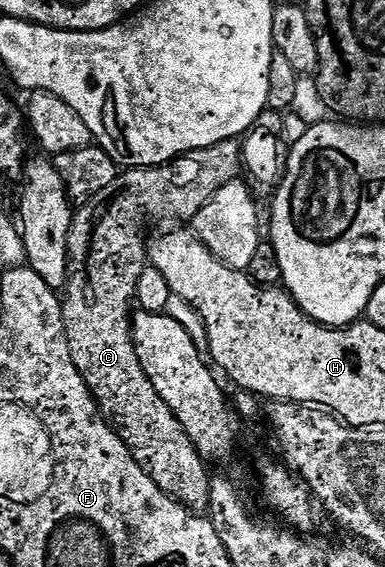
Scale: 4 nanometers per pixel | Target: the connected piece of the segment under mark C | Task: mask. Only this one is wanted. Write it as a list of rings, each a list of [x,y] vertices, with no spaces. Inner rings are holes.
[[[231,138],[230,140],[222,140],[218,144],[210,144],[210,148],[198,148],[189,154],[181,154],[179,158],[174,158],[162,166],[125,169],[123,173],[116,177],[114,184],[110,184],[110,188],[102,188],[102,192],[98,192],[98,196],[94,196],[89,202],[83,203],[83,205],[73,213],[72,223],[70,224],[70,238],[68,240],[68,280],[62,291],[64,331],[66,332],[66,340],[70,344],[70,358],[74,361],[74,366],[77,368],[79,375],[82,376],[83,382],[87,384],[87,388],[95,399],[97,406],[101,409],[102,415],[109,420],[116,434],[122,439],[123,443],[126,444],[128,451],[134,456],[134,460],[138,466],[151,476],[151,479],[162,488],[164,494],[171,496],[176,502],[183,503],[188,510],[195,514],[202,514],[207,511],[210,502],[212,476],[211,473],[208,474],[205,459],[203,459],[197,449],[194,448],[193,441],[190,440],[185,429],[178,423],[178,418],[174,416],[169,405],[162,400],[162,396],[155,391],[154,384],[150,382],[150,378],[146,376],[146,372],[142,369],[141,361],[138,360],[138,355],[136,355],[136,350],[132,343],[132,327],[130,325],[130,309],[128,310],[128,305],[133,305],[136,297],[136,285],[146,265],[146,237],[144,238],[143,230],[144,221],[146,221],[147,218],[185,218],[185,220],[191,220],[223,185],[230,184],[231,181],[241,177],[243,160],[244,147],[241,139]]]

